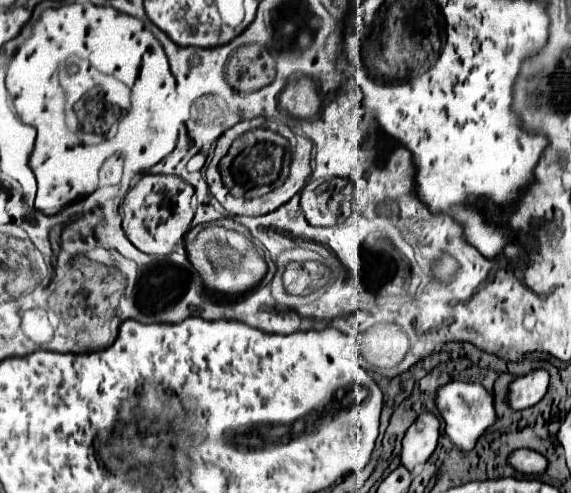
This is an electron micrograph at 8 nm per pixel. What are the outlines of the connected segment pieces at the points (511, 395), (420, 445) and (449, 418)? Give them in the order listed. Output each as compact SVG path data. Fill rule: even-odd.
M543 369L531 371L529 375L523 375L523 377L515 379L509 385L507 405L513 411L521 411L521 409L533 407L543 399L543 395L547 391L547 385L549 385L549 373L543 371Z
M431 413L421 415L401 441L401 465L409 471L421 467L437 447L439 419Z
M451 381L447 385L441 385L435 393L435 407L441 413L441 419L445 421L447 437L453 441L453 445L457 445L463 451L471 451L475 447L475 441L495 421L493 395L485 391L481 385L473 385L473 383Z

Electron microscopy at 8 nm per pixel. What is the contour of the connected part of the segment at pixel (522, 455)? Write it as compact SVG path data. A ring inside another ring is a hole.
M517 449L509 455L509 465L519 471L519 473L527 473L527 475L537 475L543 473L547 467L547 461L541 453L533 451L533 449Z

